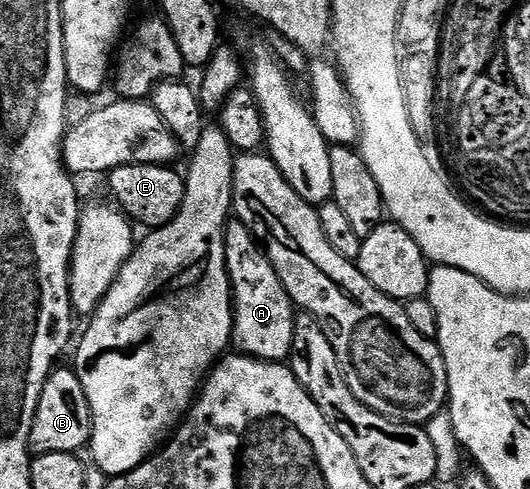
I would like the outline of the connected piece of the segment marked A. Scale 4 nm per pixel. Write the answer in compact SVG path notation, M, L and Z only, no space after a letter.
M239 221L229 222L224 228L224 252L234 308L232 343L235 350L242 355L251 355L253 359L264 359L267 363L287 360L292 353L294 322L290 321L290 315L288 319L290 300L274 265L256 236Z

